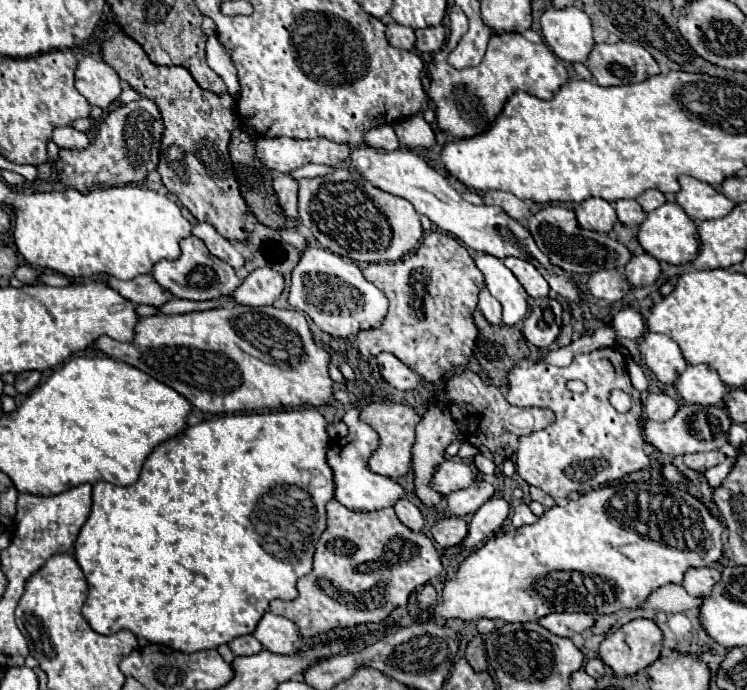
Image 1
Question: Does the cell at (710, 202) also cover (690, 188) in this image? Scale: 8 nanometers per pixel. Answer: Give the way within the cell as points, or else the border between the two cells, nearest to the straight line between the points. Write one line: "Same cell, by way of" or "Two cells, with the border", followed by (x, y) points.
Same cell, by way of (696, 201)

